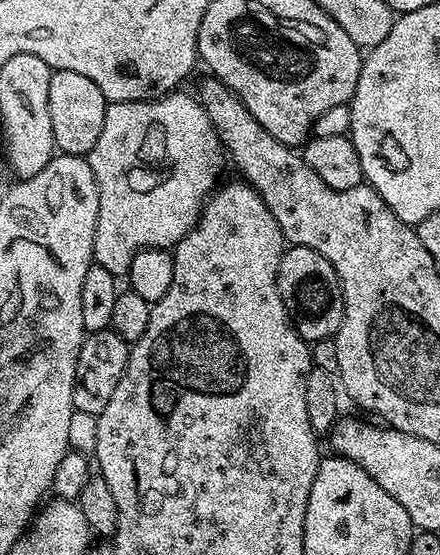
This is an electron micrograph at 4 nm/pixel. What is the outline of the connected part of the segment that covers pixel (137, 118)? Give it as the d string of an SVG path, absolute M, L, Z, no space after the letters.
M171 93L157 99L144 99L141 103L111 103L106 108L104 117L104 129L96 141L96 145L88 156L90 168L96 177L96 185L100 193L100 213L96 221L96 237L94 238L94 262L99 263L108 273L115 277L122 277L129 272L132 265L132 257L143 247L164 247L172 249L198 222L198 216L202 214L202 207L206 204L208 196L215 190L214 178L224 163L224 151L218 141L218 132L215 131L208 113L202 108L193 94Z

